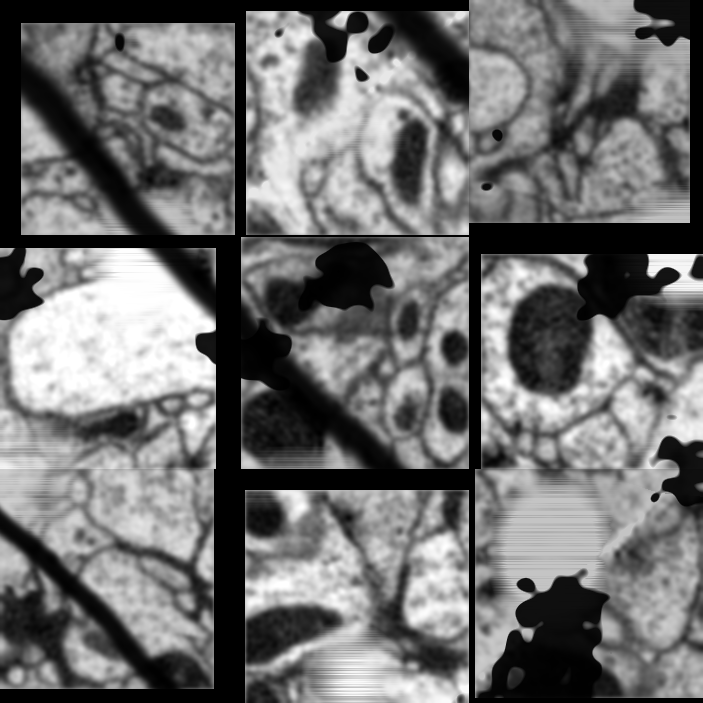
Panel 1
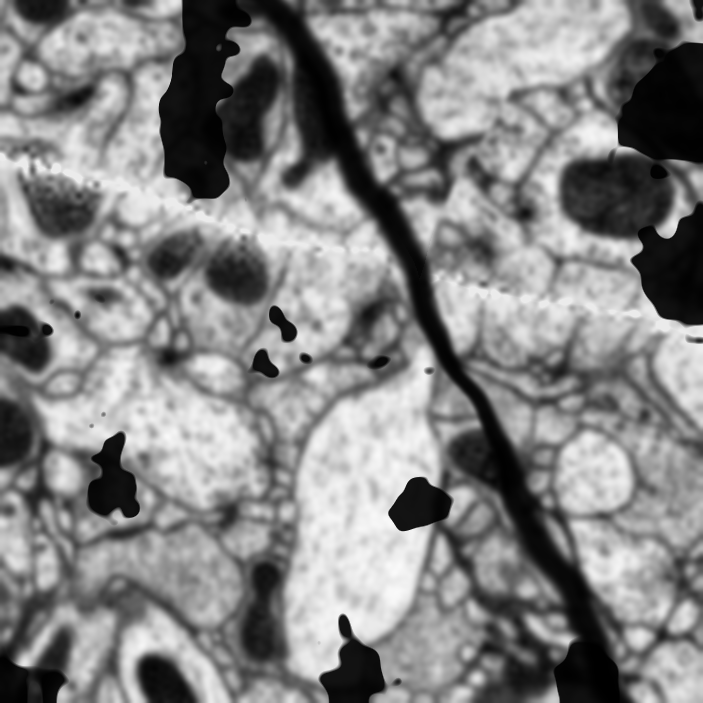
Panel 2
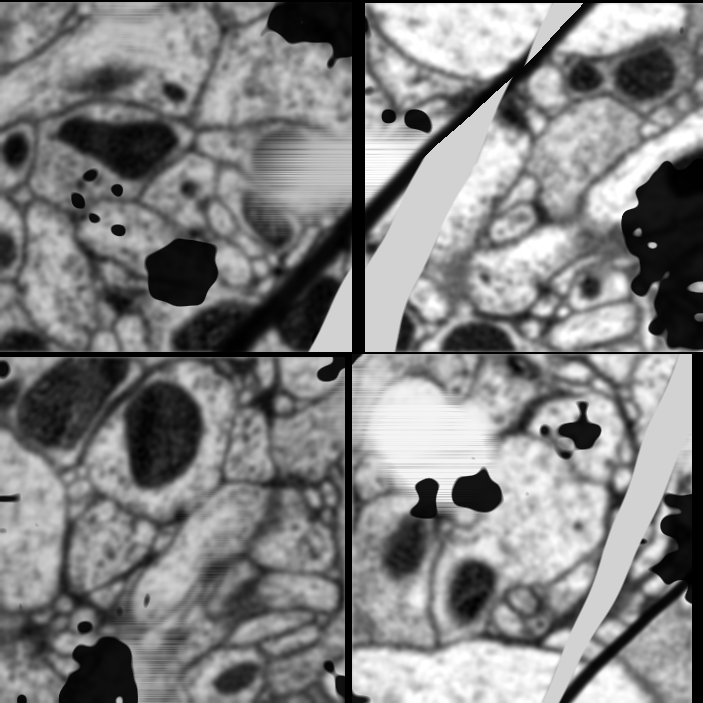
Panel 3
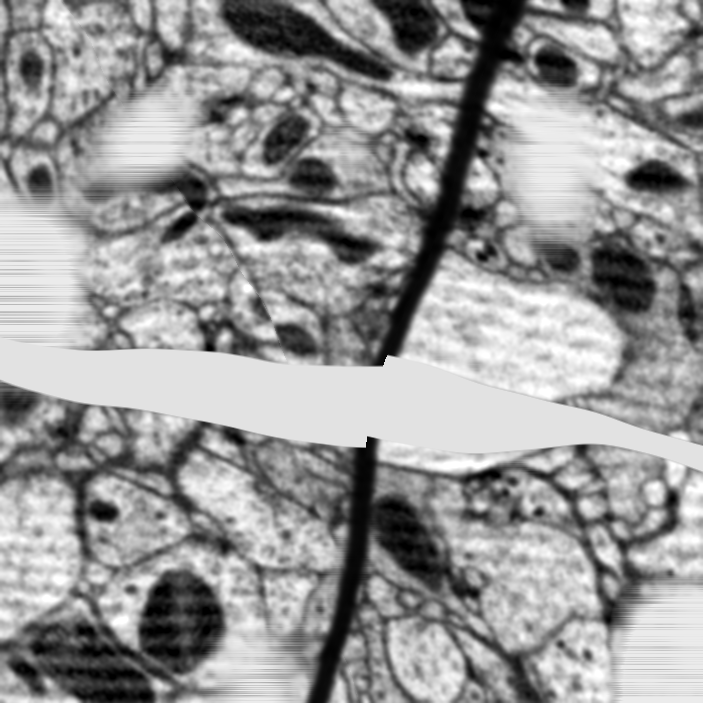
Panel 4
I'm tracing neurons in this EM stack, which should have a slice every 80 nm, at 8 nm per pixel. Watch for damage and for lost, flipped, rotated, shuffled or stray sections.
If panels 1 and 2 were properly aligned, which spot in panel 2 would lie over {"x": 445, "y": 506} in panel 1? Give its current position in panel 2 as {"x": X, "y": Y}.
{"x": 192, "y": 511}

